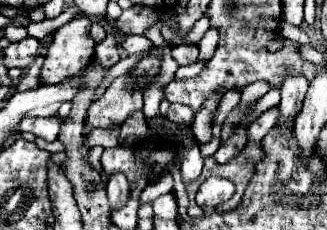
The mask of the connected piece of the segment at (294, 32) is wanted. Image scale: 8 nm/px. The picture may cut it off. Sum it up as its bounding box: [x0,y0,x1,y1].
[277,20,311,45]

